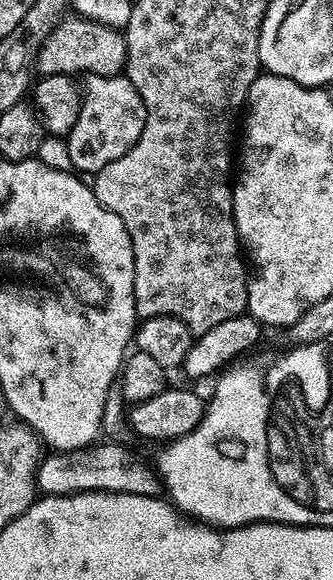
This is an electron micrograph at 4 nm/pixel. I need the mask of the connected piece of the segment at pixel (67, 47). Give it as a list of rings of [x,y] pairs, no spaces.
[[[72,17],[60,18],[41,45],[35,58],[34,70],[40,76],[69,75],[117,75],[127,66],[127,41],[122,30],[115,30],[97,21]]]

